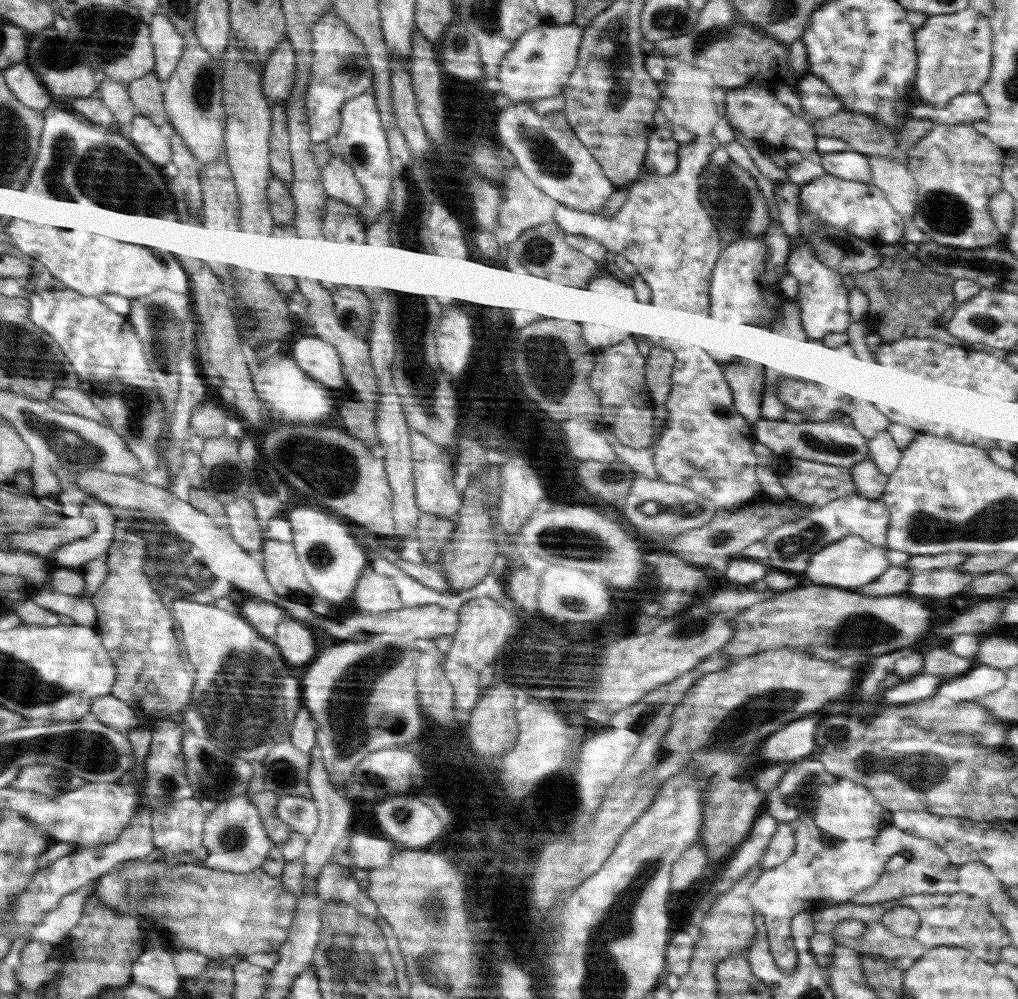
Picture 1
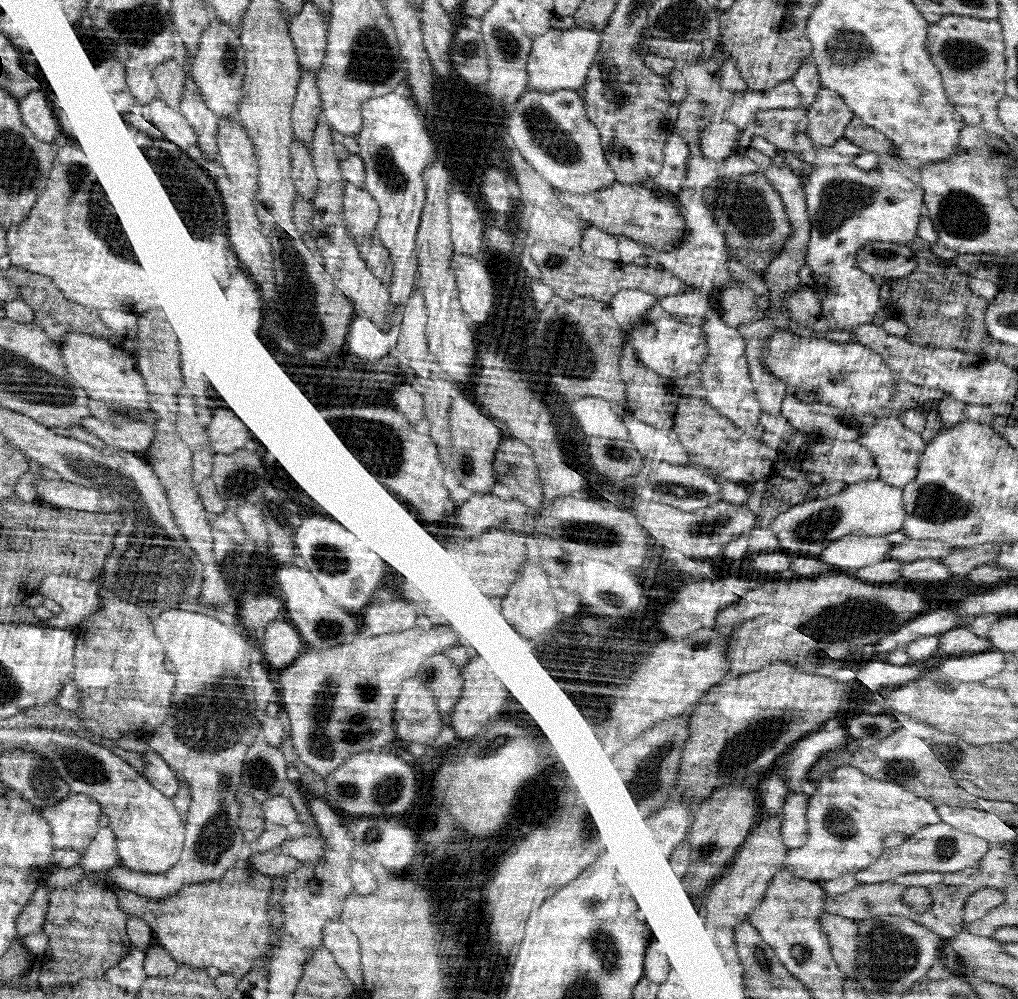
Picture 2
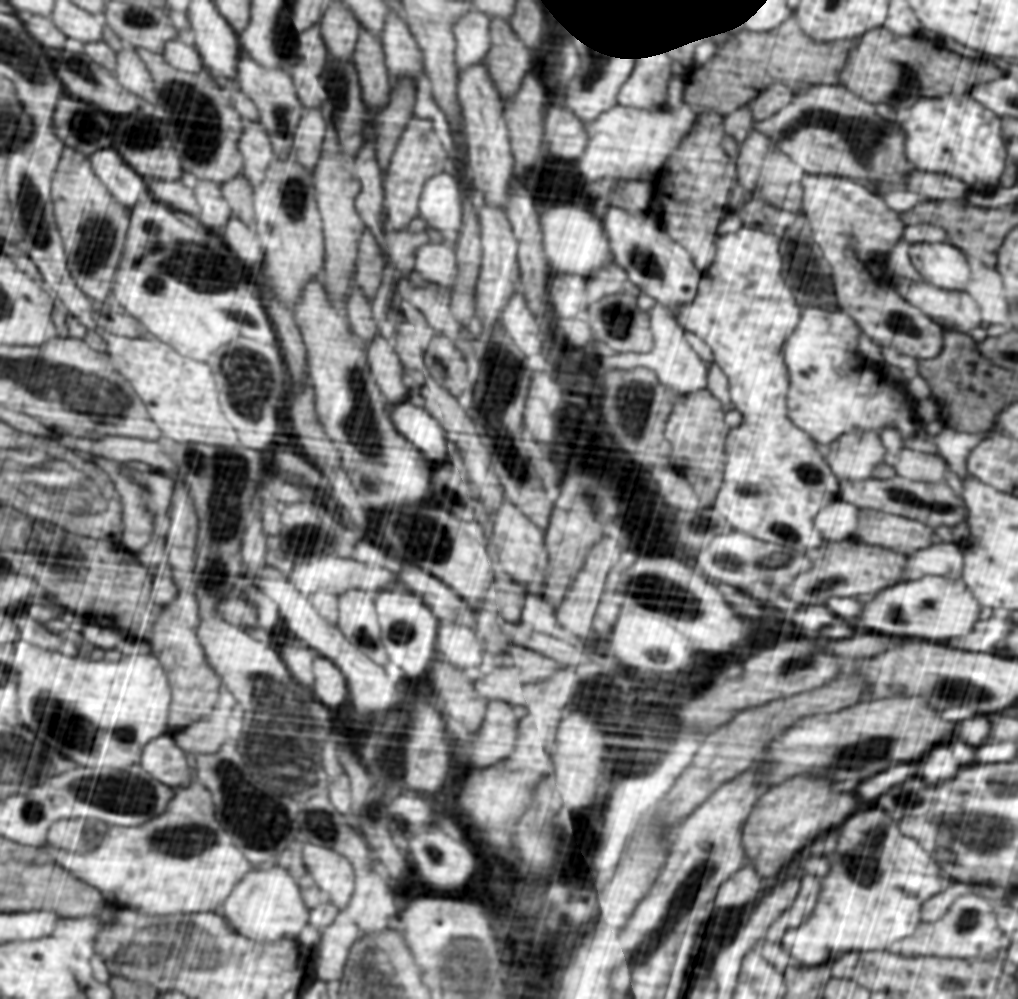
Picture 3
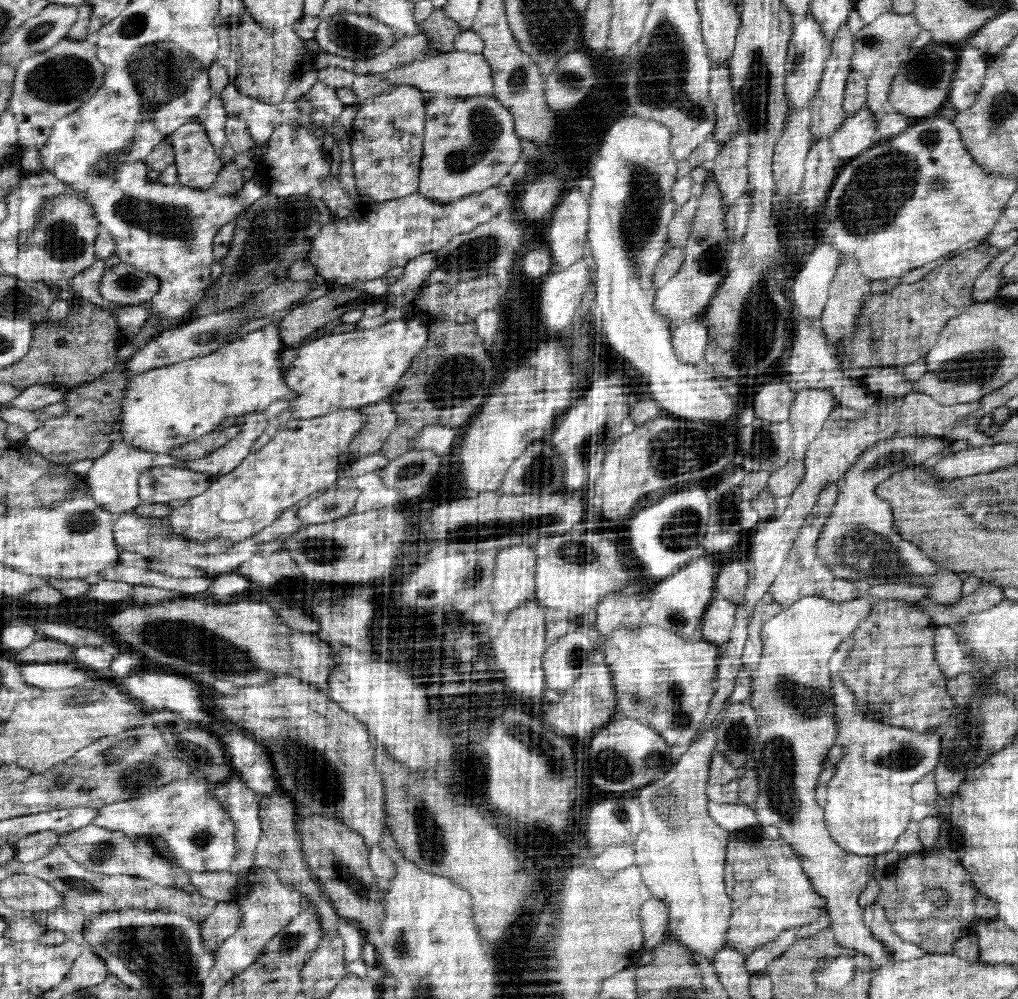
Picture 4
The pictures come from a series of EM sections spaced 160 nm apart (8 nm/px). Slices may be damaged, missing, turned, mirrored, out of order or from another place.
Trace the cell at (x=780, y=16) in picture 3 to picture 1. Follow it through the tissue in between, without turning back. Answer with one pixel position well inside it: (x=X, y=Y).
(x=666, y=14)

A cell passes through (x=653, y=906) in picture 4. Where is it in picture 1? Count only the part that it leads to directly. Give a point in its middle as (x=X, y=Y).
(x=334, y=884)

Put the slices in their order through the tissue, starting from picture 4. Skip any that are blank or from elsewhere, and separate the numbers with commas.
4, 2, 1, 3

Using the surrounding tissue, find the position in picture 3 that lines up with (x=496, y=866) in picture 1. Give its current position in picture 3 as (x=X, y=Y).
(x=532, y=923)

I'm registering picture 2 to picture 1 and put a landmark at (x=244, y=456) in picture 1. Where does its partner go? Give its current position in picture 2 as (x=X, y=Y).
(x=253, y=473)

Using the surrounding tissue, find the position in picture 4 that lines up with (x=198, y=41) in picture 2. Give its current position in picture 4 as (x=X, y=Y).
(x=827, y=64)

